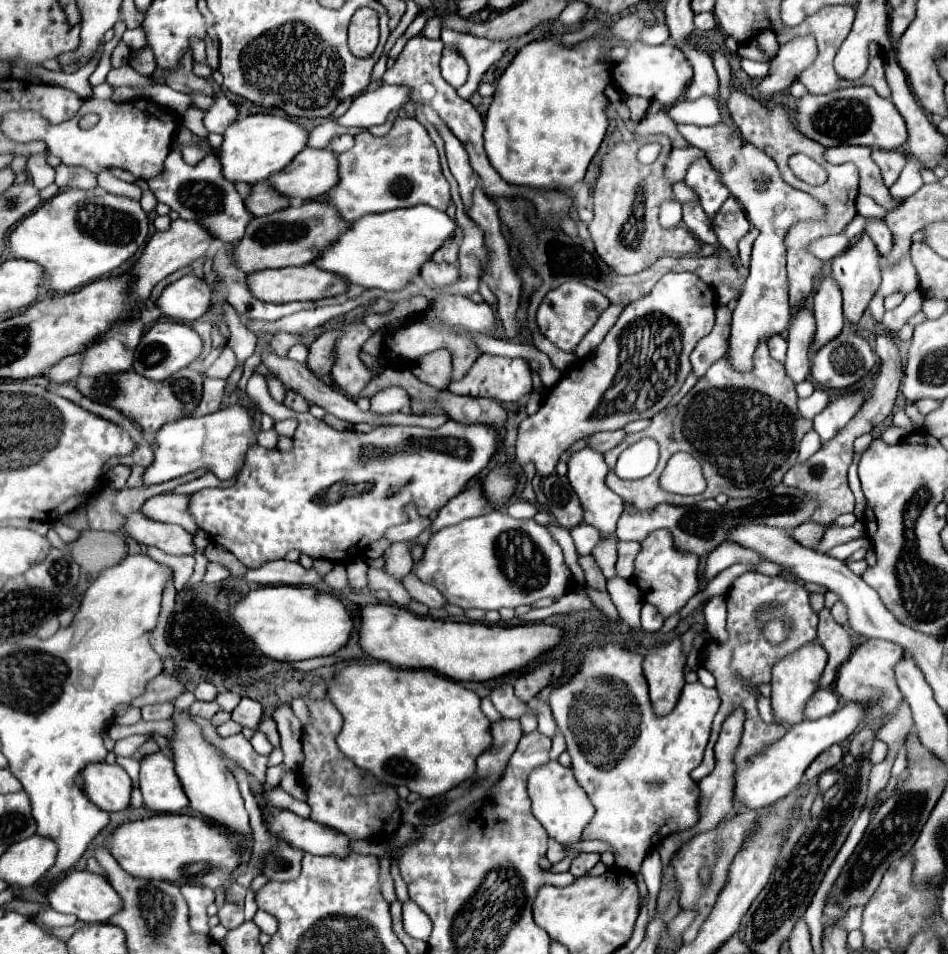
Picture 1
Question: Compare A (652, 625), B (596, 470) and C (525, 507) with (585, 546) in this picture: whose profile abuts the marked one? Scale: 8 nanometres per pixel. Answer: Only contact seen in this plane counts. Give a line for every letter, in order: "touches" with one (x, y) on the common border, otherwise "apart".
A: apart
B: touches (594, 527)
C: apart

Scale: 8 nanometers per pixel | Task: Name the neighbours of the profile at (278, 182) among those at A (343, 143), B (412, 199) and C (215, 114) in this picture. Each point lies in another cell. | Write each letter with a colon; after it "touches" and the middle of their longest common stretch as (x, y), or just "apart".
A: touches (332, 151)
B: touches (338, 176)
C: apart

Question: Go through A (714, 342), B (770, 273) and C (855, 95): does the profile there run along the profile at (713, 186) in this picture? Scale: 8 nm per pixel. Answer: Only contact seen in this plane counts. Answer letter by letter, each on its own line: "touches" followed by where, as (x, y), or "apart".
A: apart
B: touches (718, 175)
C: apart

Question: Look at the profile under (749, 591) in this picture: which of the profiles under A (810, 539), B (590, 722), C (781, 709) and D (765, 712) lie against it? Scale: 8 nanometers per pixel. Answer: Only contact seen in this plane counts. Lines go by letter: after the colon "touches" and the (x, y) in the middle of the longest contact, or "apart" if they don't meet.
A: apart
B: touches (708, 738)
C: touches (786, 655)
D: touches (759, 713)

